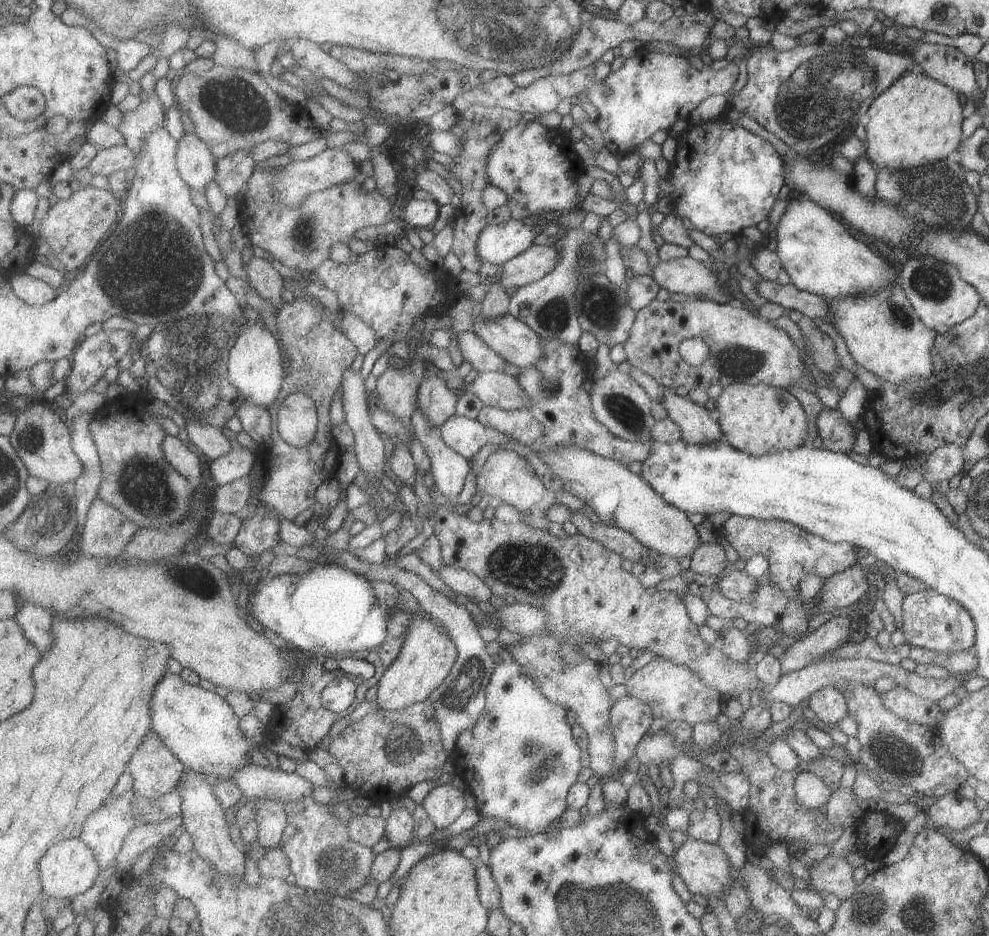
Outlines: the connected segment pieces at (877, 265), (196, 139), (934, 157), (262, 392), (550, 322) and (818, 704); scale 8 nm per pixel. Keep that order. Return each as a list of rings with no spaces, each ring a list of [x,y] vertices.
[[[810,199],[791,200],[772,237],[777,241],[778,258],[798,290],[826,298],[846,298],[874,294],[874,290],[897,280],[885,251],[876,252],[860,242],[839,217]]]
[[[196,132],[186,134],[181,142],[178,154],[178,166],[182,176],[194,190],[206,194],[207,187],[216,182],[218,174],[218,158],[214,156],[210,145]]]
[[[908,71],[868,109],[866,156],[875,168],[910,170],[948,158],[962,140],[962,104],[957,92],[921,71]]]
[[[250,319],[241,327],[241,334],[231,349],[230,374],[233,386],[248,402],[272,408],[280,398],[287,374],[284,371],[281,343],[267,328],[264,320],[258,322]]]
[[[582,226],[568,228],[566,236],[555,244],[562,252],[562,262],[548,276],[519,288],[512,297],[511,314],[530,325],[545,340],[564,340],[574,346],[579,344],[583,330],[578,323],[578,282],[588,276],[605,274],[607,269],[608,252],[599,234],[599,230],[591,232]]]
[[[824,686],[813,692],[808,701],[818,719],[831,725],[838,724],[849,713],[847,698],[834,686]]]

